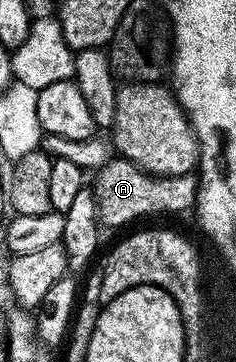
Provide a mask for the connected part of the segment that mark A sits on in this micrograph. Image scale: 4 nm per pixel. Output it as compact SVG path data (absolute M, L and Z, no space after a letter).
M120 156L111 159L93 177L92 192L94 202L98 204L98 220L103 226L111 225L114 229L121 225L130 225L141 217L150 217L153 213L182 213L185 209L193 210L198 199L197 176L185 173L175 177L154 177Z

